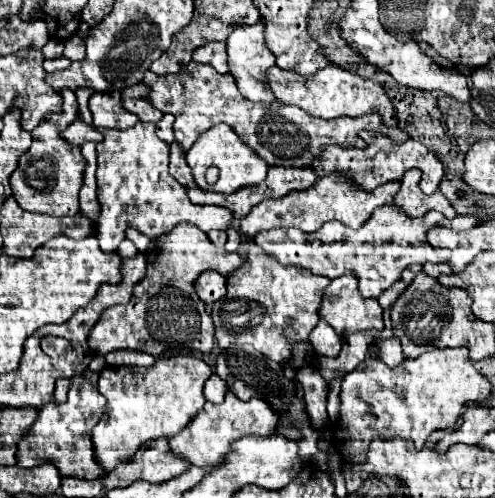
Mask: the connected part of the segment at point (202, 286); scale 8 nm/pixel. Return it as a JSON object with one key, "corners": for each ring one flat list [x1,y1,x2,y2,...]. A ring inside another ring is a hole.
{"corners":[[204,271,196,279,194,287,196,287,198,297,204,303,208,303,208,305,214,303,214,301,218,301,222,295,226,295,226,279,220,273,216,273,216,271]]}

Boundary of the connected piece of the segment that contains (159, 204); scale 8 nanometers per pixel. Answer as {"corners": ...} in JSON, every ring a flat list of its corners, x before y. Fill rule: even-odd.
{"corners":[[138,121,126,131,102,131,104,141,96,145,98,149,98,201,100,217,96,221,100,249,104,253,116,253,124,231,130,227,144,233,148,239,158,239,164,233,170,233,178,223,186,221,198,229,226,229,234,215,228,209,212,205,194,205,188,199,186,187,180,185,168,173,168,145,158,139,156,125]]}

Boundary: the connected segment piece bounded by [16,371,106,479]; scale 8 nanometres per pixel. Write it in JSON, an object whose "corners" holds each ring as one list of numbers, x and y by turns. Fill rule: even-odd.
{"corners":[[84,371,70,379,72,385,68,389,66,403,50,401,38,411,38,419,24,431,22,441,18,443,16,459,20,467,30,469,38,463,52,463,60,471,62,477,78,477,78,479,98,479,102,477,102,469,94,461,94,449,90,441,92,427,100,421,106,399,98,393,98,375,92,371]]}

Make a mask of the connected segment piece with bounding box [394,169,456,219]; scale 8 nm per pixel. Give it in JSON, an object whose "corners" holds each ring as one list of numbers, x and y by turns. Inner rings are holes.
{"corners":[[408,169,400,179,400,189,394,195,394,205,400,207,408,217,420,217,430,209,434,209,434,211,440,211,444,217,454,219,456,211,448,203,448,199,440,191,432,195,424,195,418,189,418,181,420,181,418,169]]}

